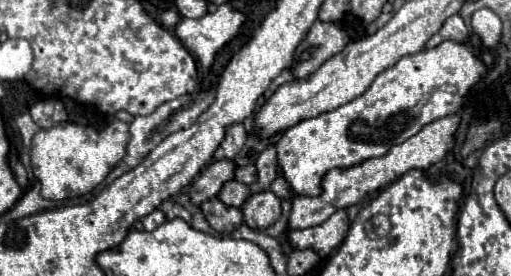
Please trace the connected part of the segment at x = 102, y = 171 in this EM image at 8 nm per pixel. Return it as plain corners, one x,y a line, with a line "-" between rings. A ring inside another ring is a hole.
113,119
101,131
69,121
51,129
39,129
31,141
31,167
41,183
41,197
63,201
91,193
121,163
129,137
129,125
119,119

